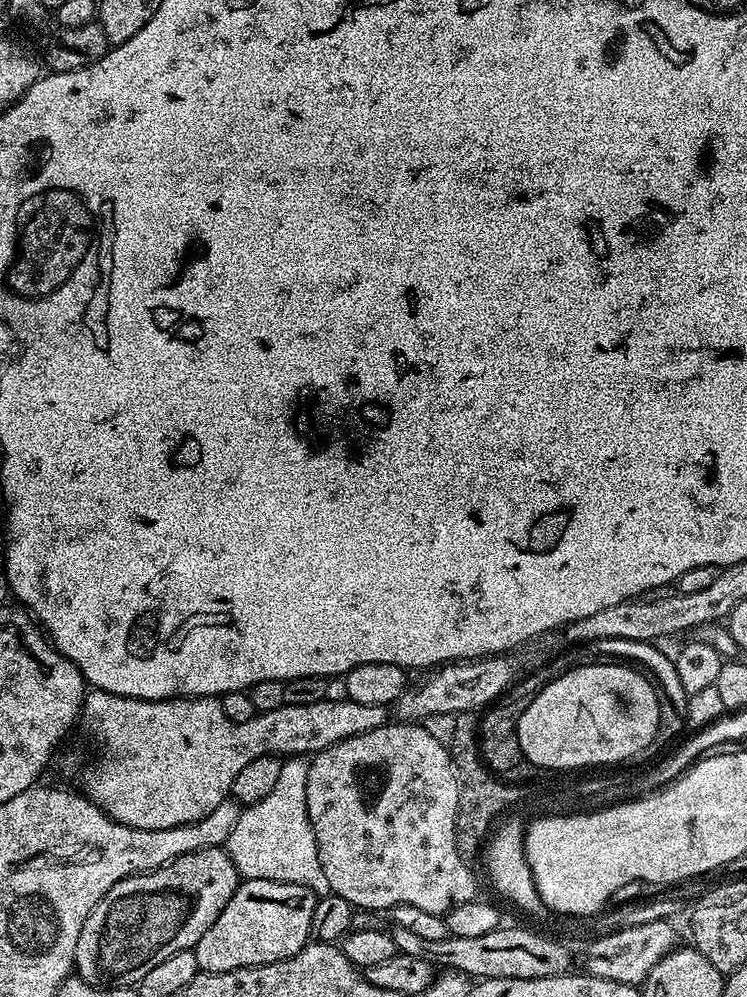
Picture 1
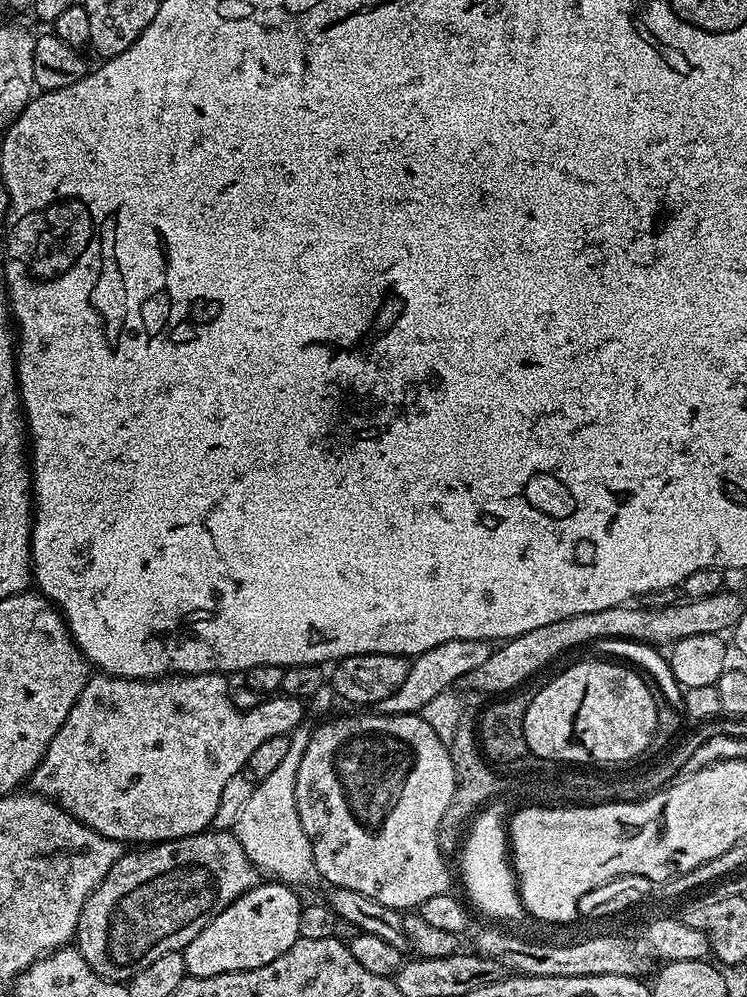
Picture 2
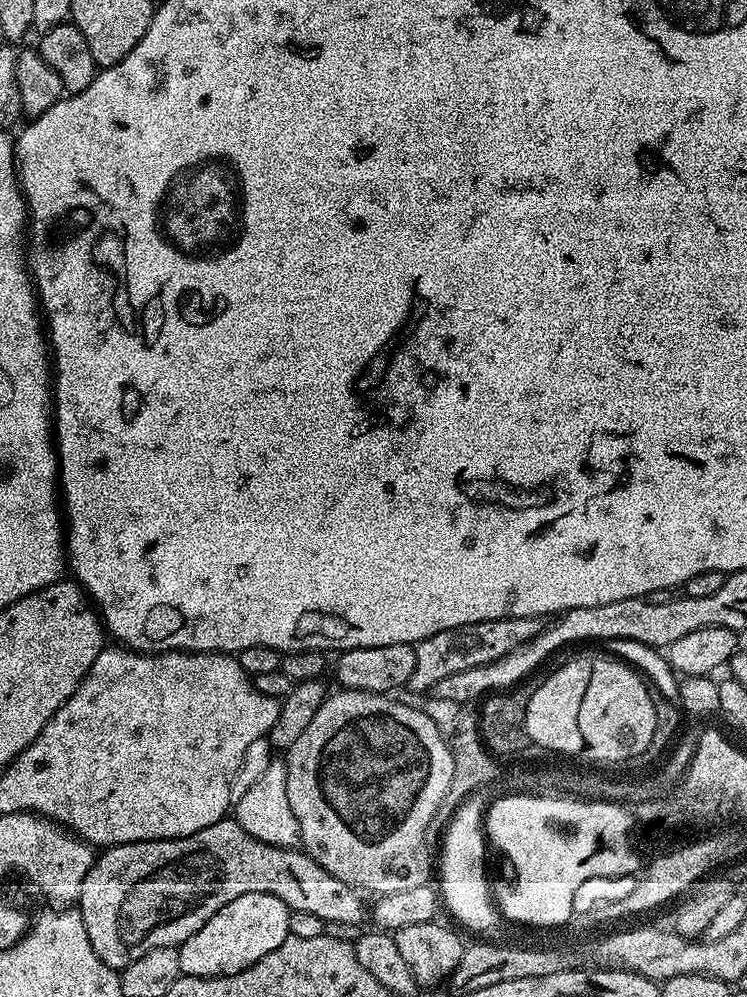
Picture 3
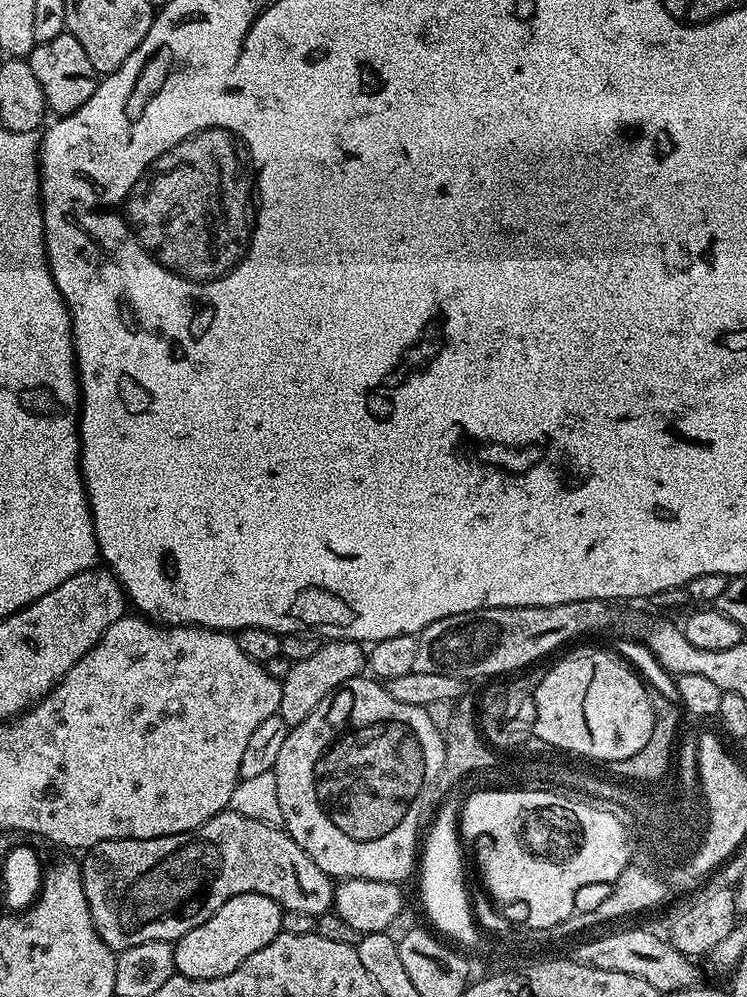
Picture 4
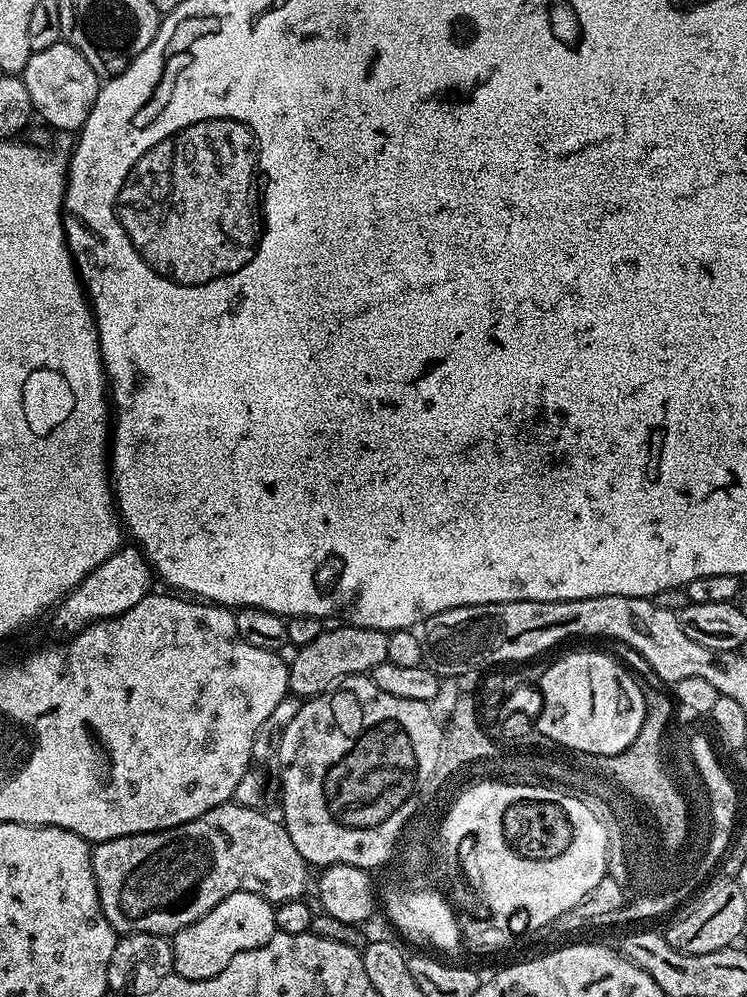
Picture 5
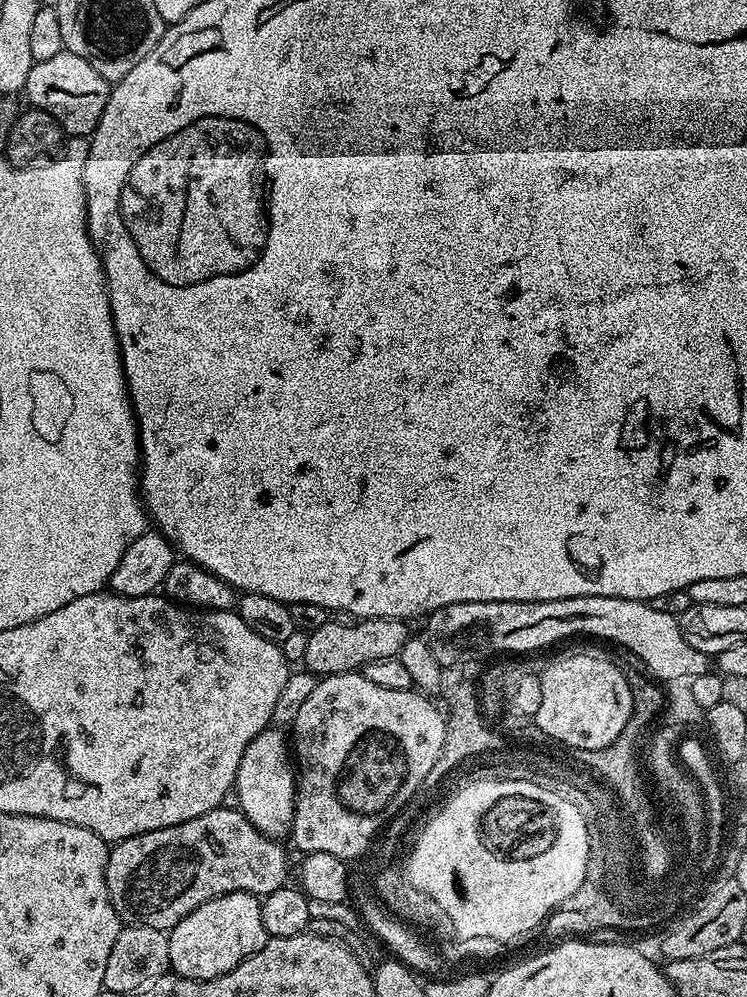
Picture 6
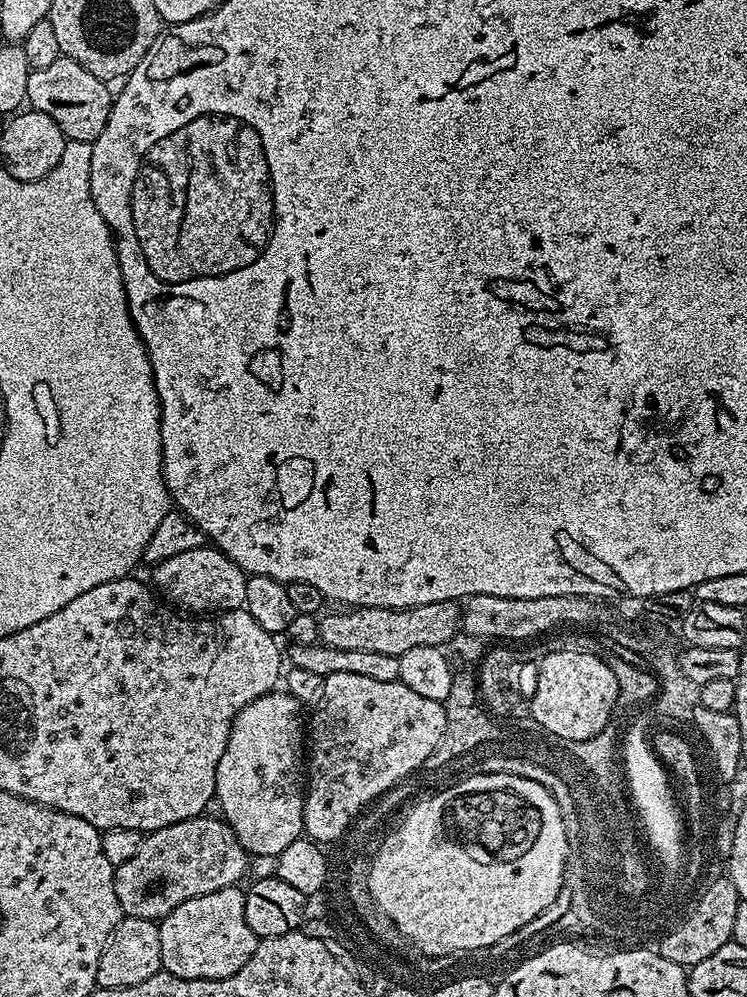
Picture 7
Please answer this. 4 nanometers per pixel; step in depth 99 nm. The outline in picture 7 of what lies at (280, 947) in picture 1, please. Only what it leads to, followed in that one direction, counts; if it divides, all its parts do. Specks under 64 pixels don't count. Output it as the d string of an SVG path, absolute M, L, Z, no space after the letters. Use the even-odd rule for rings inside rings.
M236 886L182 902L159 925L163 971L187 980L221 980L242 970L258 943L246 922L244 892Z

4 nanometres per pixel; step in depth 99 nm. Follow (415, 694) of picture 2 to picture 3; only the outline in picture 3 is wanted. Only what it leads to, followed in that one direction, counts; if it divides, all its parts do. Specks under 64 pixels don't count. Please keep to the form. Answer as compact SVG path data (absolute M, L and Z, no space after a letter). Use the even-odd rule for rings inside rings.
M537 617L498 618L470 622L466 626L454 626L450 630L438 630L430 638L421 640L414 662L414 674L410 674L407 691L431 693L432 687L449 674L458 674L462 670L471 670L474 666L486 666L514 650L519 644L530 642L542 631L542 624Z

